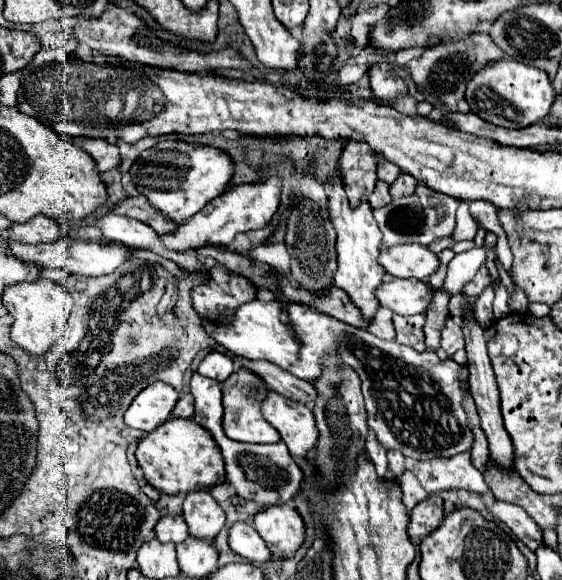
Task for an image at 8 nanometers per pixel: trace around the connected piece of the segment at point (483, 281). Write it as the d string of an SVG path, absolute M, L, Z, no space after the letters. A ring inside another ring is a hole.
M481 267L481 269L477 271L477 275L473 277L473 281L471 281L471 283L467 283L467 287L465 287L463 295L479 297L479 295L489 287L489 285L491 285L491 275L489 275L487 267Z

